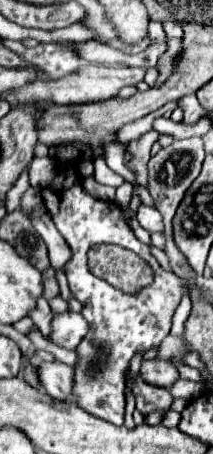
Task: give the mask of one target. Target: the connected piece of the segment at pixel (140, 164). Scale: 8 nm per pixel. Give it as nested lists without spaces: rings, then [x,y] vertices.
[[[148,132],[144,134],[140,140],[134,140],[134,142],[128,142],[130,146],[130,152],[134,154],[134,168],[136,168],[136,178],[138,182],[148,188],[148,160],[150,160],[150,148],[152,144],[158,140],[158,132]]]

